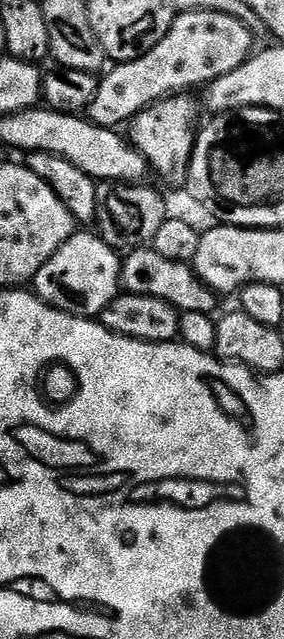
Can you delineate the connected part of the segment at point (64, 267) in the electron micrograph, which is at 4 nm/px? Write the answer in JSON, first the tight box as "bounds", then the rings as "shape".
{"bounds":[33,232,121,319],"shape":[[[76,232],[68,242],[61,244],[61,248],[57,248],[57,252],[53,252],[53,256],[37,272],[33,279],[33,290],[44,302],[56,306],[66,314],[78,314],[80,318],[94,319],[102,315],[103,309],[121,293],[121,258],[109,244],[103,242],[98,233],[90,233]]]}

